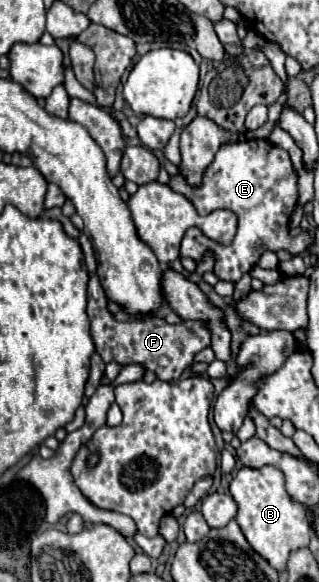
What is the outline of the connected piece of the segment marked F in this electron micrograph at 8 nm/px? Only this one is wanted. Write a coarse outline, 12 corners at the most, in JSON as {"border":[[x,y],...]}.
{"border":[[98,274],[90,336],[104,362],[178,380],[212,342],[208,322],[118,322]]}

